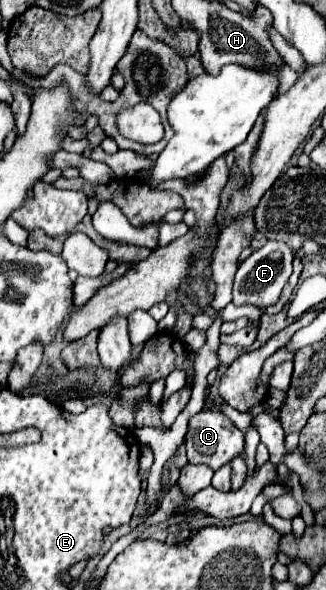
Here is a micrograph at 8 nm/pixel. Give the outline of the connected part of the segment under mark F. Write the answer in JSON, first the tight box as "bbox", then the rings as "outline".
{"bbox":[232,242,294,308],"outline":[[[266,242],[260,250],[252,252],[252,256],[240,264],[236,278],[234,278],[234,300],[232,302],[236,306],[254,304],[258,308],[276,304],[284,284],[288,282],[288,278],[292,274],[292,260],[294,260],[294,250],[290,250],[286,244]]]}

